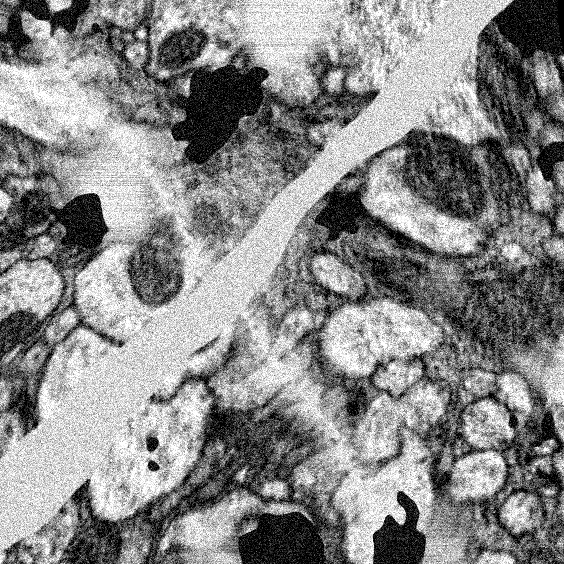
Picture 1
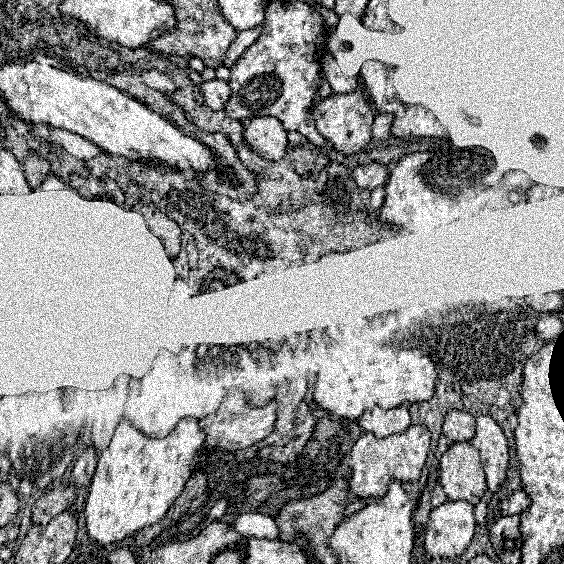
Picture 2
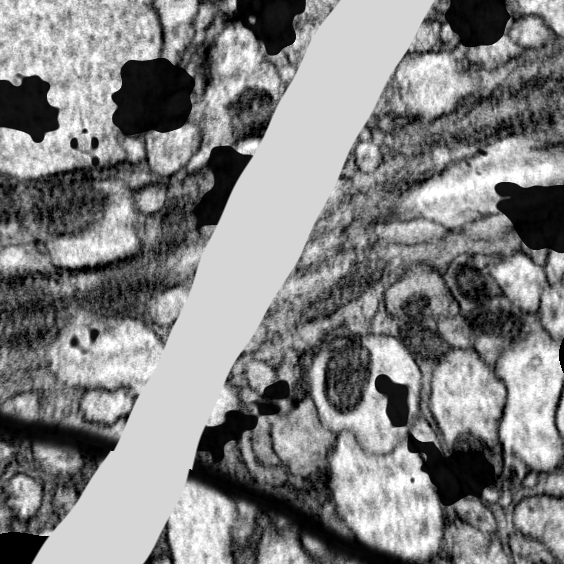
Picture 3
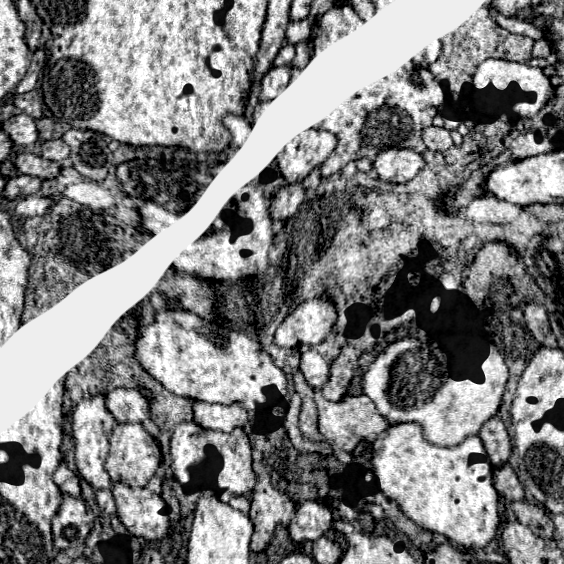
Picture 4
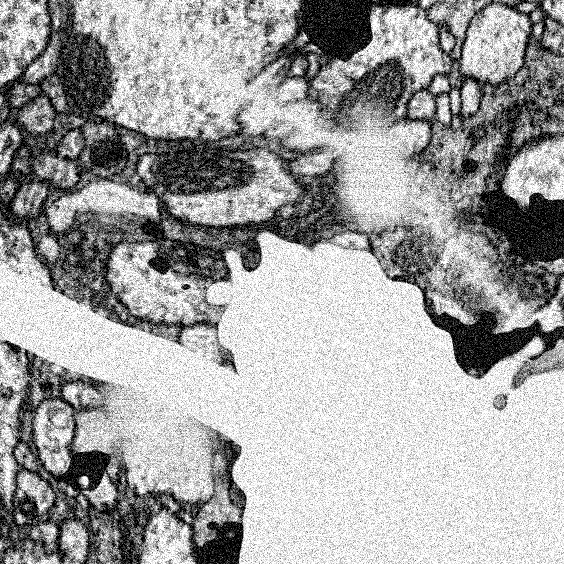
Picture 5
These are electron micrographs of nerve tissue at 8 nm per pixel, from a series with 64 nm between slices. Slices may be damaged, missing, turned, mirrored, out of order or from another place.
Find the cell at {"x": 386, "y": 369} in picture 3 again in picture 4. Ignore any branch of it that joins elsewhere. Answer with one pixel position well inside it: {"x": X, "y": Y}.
{"x": 451, "y": 385}

